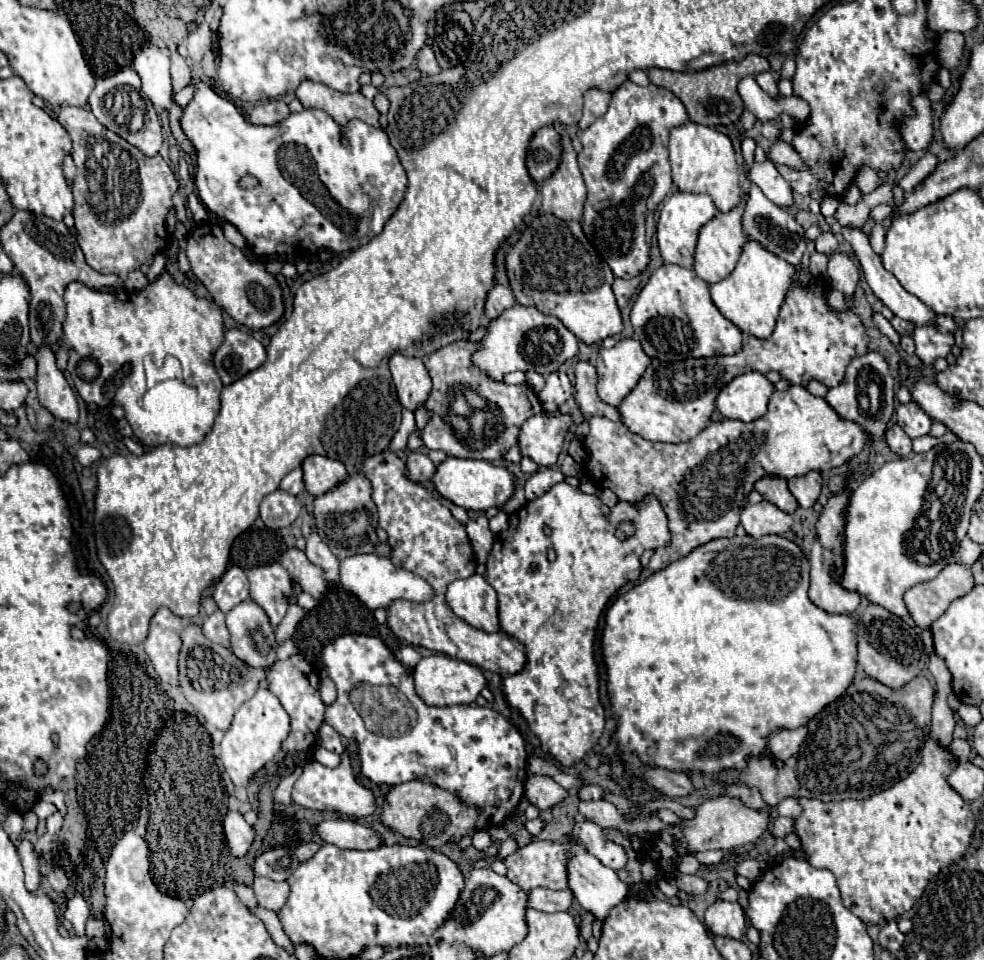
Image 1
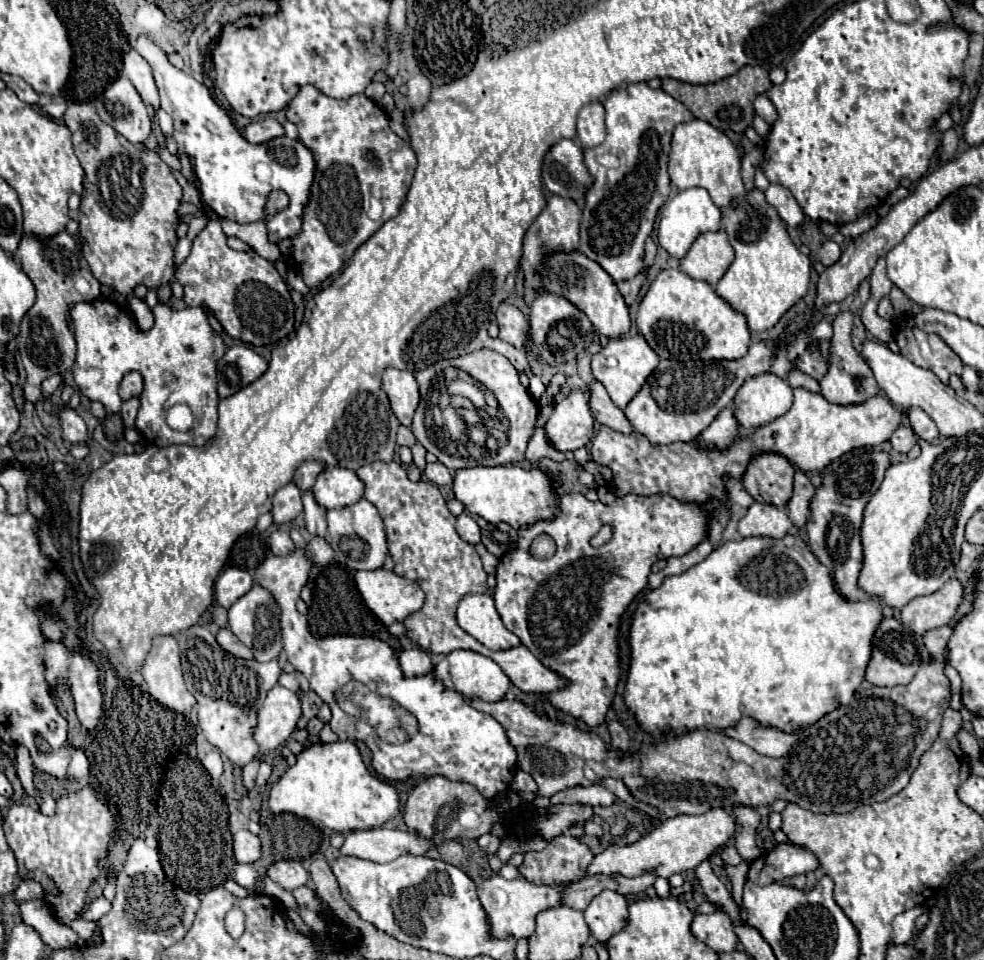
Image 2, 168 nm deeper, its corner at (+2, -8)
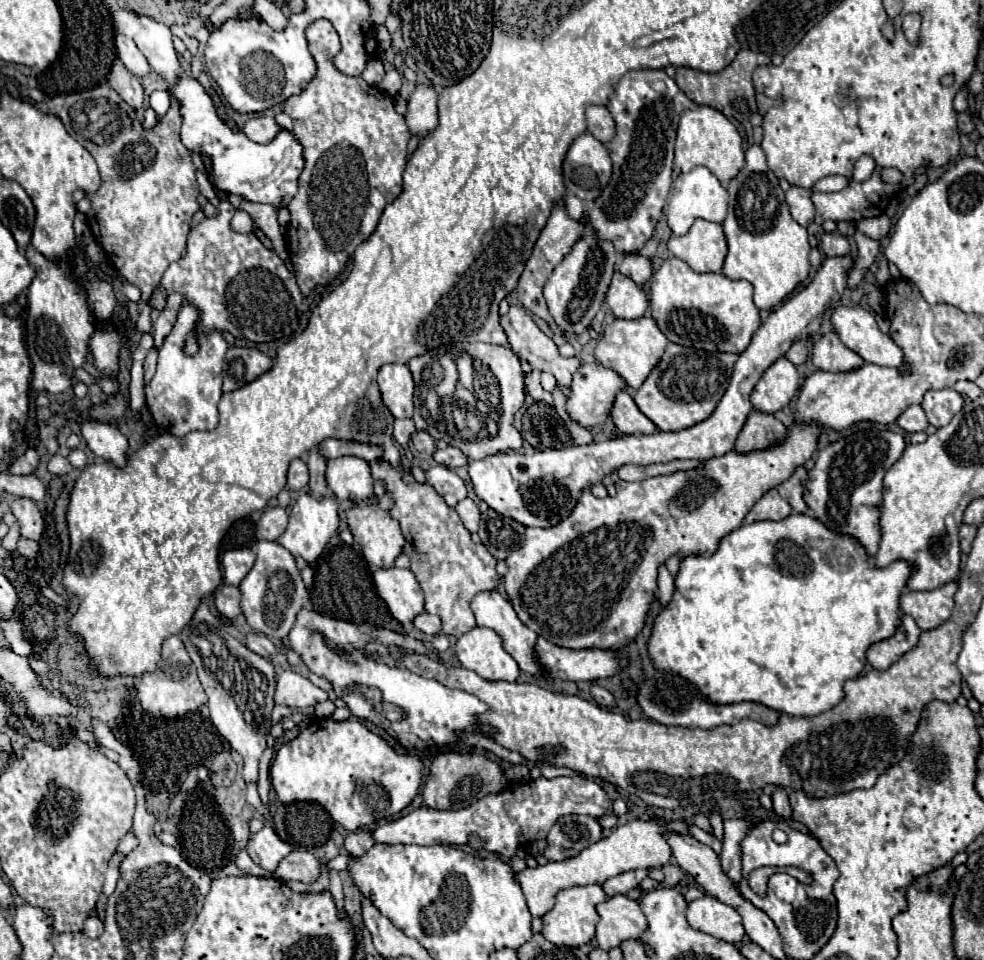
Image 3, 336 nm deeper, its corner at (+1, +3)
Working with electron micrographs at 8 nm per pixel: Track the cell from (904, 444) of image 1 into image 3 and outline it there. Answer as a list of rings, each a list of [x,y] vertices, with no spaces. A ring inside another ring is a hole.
[[[911,405],[907,411],[901,413],[901,417],[897,419],[897,425],[907,431],[907,433],[917,433],[917,431],[925,431],[929,427],[927,417],[921,409],[921,405]]]

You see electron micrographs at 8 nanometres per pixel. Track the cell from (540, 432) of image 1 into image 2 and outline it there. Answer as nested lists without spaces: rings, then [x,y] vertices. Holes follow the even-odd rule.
[[[574,388],[574,390],[570,390],[570,394],[556,404],[552,418],[546,422],[546,436],[548,436],[562,452],[564,452],[564,450],[582,448],[582,446],[586,446],[586,444],[592,440],[592,436],[594,436],[594,416],[592,416],[592,412],[590,412],[588,400],[590,400],[590,390],[588,390],[588,388]]]

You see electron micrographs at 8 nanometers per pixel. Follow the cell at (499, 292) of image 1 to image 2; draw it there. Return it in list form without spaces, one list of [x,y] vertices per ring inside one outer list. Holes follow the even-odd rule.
[[[506,302],[500,304],[496,318],[500,326],[500,340],[510,342],[518,350],[530,348],[530,324],[516,306],[510,306]]]

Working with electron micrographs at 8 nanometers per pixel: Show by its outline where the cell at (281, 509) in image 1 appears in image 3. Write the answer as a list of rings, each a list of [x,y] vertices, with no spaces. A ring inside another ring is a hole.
[[[295,459],[289,465],[289,473],[287,473],[287,489],[289,491],[301,491],[309,481],[309,473],[307,473],[307,465],[303,459]]]

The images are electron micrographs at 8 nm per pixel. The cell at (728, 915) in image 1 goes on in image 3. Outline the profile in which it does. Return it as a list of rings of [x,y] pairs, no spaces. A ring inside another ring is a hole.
[[[703,895],[687,905],[687,921],[693,929],[727,943],[739,943],[745,935],[739,913],[733,907],[719,903],[711,895]]]

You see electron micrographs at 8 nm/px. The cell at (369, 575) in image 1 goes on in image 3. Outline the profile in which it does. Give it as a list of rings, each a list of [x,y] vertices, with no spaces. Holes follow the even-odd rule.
[[[375,569],[373,581],[377,593],[399,623],[405,625],[423,611],[423,591],[409,569]]]

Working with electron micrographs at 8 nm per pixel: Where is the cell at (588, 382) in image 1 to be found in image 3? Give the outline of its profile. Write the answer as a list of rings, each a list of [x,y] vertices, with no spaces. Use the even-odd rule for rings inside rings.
[[[627,391],[619,393],[615,397],[615,405],[611,409],[611,417],[615,427],[625,435],[643,435],[643,433],[655,433],[657,427],[637,409],[635,401]]]

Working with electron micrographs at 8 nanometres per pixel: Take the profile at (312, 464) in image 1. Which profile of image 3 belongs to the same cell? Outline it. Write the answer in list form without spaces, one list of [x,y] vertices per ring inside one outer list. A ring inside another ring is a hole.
[[[339,457],[327,463],[327,487],[333,491],[337,499],[349,499],[353,503],[367,501],[373,495],[373,479],[369,465],[359,457]]]

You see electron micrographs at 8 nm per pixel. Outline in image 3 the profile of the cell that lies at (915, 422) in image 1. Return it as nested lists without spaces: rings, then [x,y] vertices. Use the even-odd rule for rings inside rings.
[[[941,389],[941,391],[927,391],[925,399],[921,403],[929,423],[933,427],[945,427],[953,415],[957,415],[963,407],[963,395],[953,389]]]

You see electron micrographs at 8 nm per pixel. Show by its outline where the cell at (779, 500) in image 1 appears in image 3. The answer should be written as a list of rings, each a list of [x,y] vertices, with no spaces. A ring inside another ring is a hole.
[[[751,411],[747,417],[747,423],[743,425],[735,451],[737,453],[753,453],[753,451],[763,451],[775,445],[781,445],[787,437],[787,429],[781,421],[773,419],[773,415],[765,415],[759,411]]]

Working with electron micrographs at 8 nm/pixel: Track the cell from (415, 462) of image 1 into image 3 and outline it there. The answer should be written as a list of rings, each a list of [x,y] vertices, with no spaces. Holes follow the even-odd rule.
[[[457,447],[437,449],[437,451],[433,453],[433,459],[435,459],[435,463],[439,463],[439,465],[443,465],[443,467],[449,467],[449,469],[457,469],[457,467],[467,465],[467,457],[465,457]]]

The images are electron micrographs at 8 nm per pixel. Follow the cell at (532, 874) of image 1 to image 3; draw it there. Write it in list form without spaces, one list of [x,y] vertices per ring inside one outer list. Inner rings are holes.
[[[567,815],[559,821],[561,823],[555,823],[547,835],[547,849],[543,855],[549,861],[563,861],[575,857],[579,851],[593,845],[603,835],[595,817]]]

